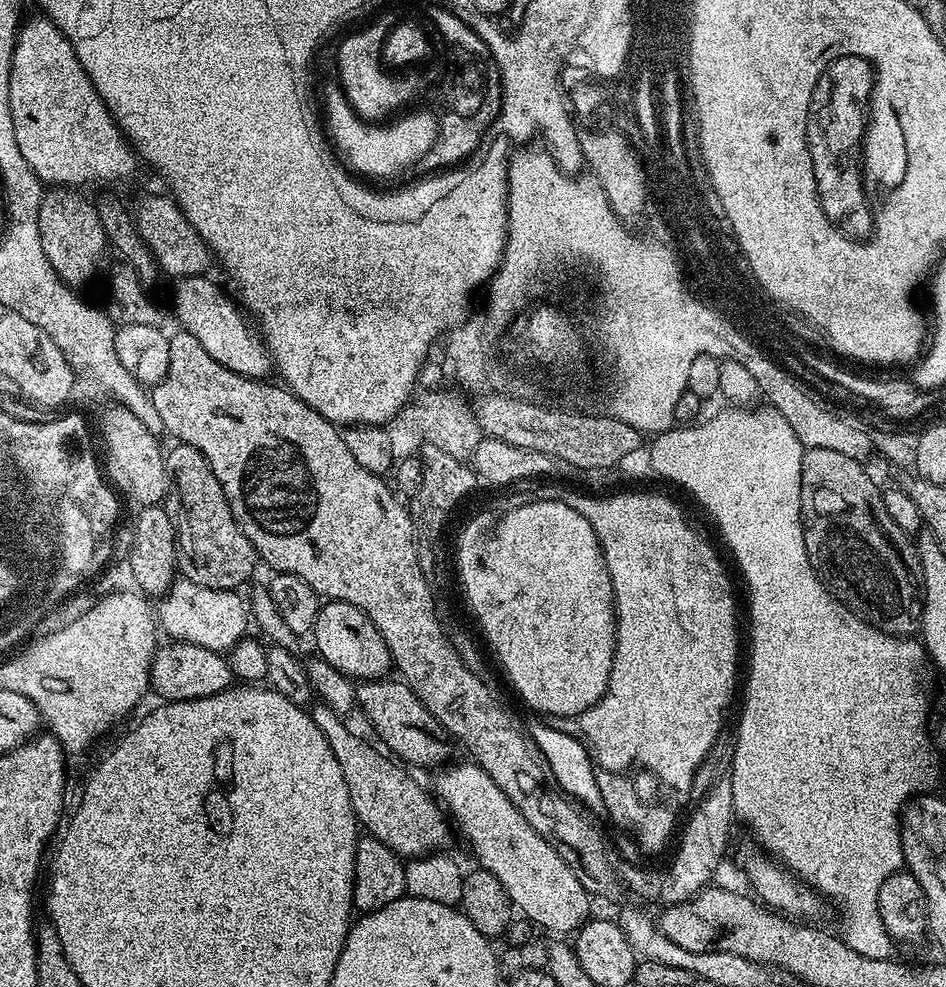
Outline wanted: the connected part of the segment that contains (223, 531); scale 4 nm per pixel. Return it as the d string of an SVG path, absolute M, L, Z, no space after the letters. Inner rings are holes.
M177 443L175 447L166 452L166 509L176 532L179 575L210 590L239 589L256 572L256 548L242 534L210 462L194 446Z

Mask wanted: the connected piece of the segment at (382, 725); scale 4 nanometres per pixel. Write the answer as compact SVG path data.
M381 678L379 680L362 680L355 685L356 689L356 704L358 708L368 715L368 720L372 723L374 731L380 735L380 740L385 744L383 747L397 761L408 764L421 764L422 767L428 768L431 764L439 765L440 751L443 750L444 744L436 737L438 733L438 725L435 716L430 714L430 710L419 700L414 694L414 690L408 684L405 684L403 679Z

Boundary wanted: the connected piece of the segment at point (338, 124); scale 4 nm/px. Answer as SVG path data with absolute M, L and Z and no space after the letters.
M328 86L324 92L326 94L324 120L326 130L328 128L330 132L329 139L332 138L339 152L356 171L366 176L388 178L402 173L431 153L439 128L439 121L431 111L412 112L396 122L366 121L352 109L339 87Z

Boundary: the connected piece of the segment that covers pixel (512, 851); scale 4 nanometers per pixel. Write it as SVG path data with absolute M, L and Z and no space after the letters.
M467 763L441 767L434 792L439 803L446 806L455 831L464 832L476 855L475 863L502 882L512 899L513 909L523 919L536 926L541 924L548 932L575 933L590 916L590 894L584 889L583 879L560 857L556 847L539 836L534 826L522 818L514 802L498 790L494 778L476 763Z

